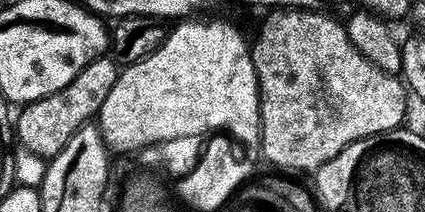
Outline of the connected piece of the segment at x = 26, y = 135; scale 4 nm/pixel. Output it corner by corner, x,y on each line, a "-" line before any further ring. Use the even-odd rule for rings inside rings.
97,56
88,68
73,79
65,89
32,101
19,110
16,117
16,137
19,148
33,152
45,159
54,158
70,142
71,137
89,120
88,112
93,112
93,103
101,100
102,94
110,91
114,80
114,62
111,56

